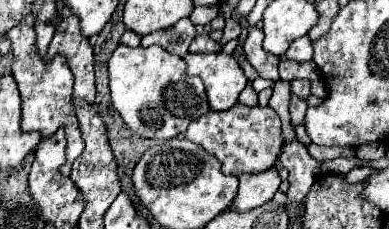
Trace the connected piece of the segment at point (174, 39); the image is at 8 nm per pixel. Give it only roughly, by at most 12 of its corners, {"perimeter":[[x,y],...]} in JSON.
{"perimeter":[[181,19],[169,29],[141,37],[141,47],[161,45],[183,57],[195,27]]}

